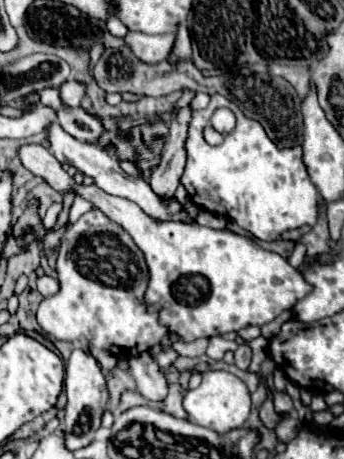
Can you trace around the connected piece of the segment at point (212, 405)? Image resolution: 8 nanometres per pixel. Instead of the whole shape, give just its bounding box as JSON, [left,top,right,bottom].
[183,370,251,434]

